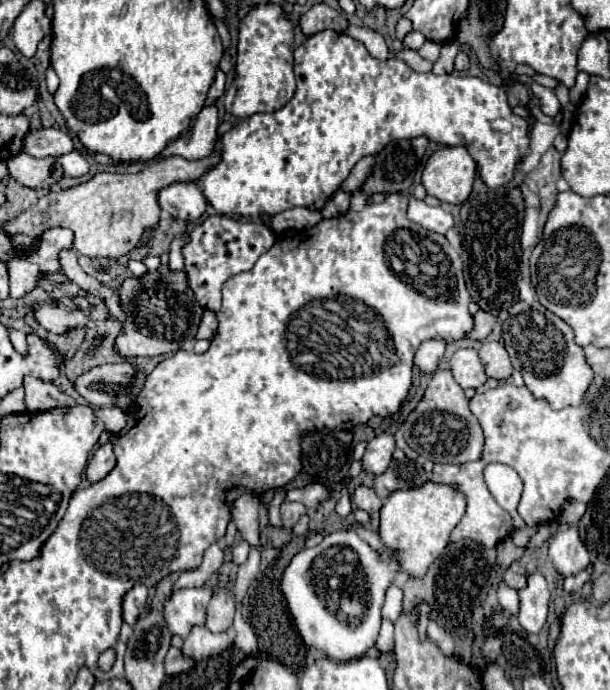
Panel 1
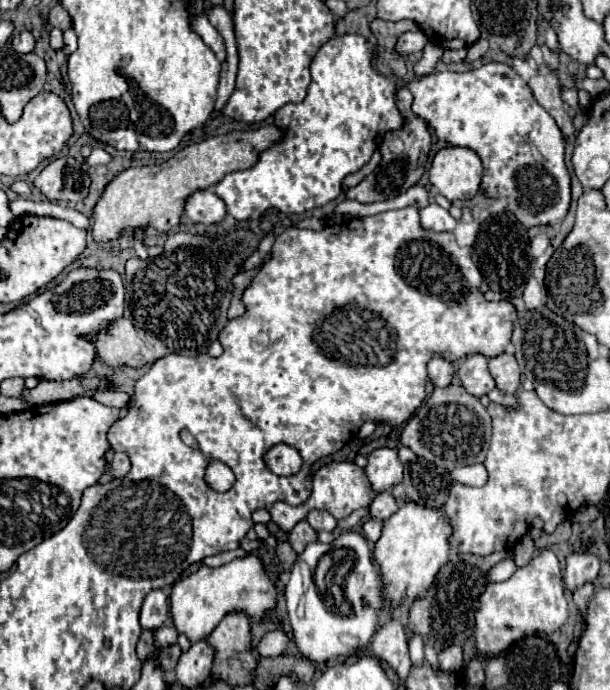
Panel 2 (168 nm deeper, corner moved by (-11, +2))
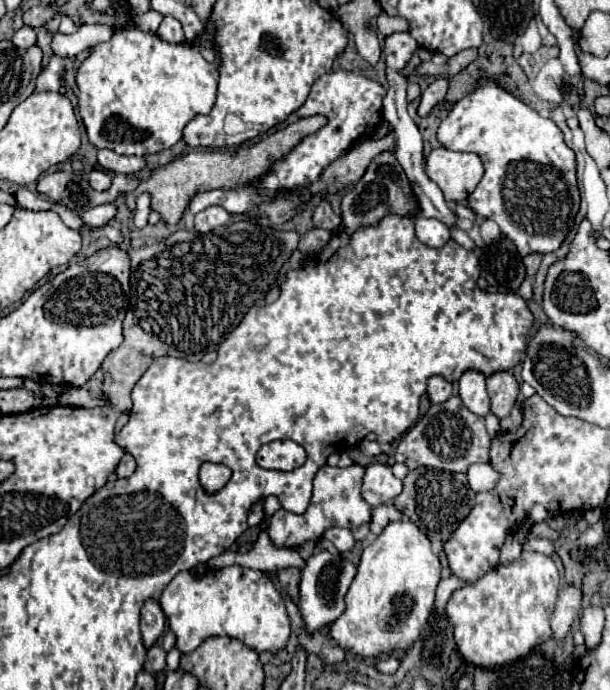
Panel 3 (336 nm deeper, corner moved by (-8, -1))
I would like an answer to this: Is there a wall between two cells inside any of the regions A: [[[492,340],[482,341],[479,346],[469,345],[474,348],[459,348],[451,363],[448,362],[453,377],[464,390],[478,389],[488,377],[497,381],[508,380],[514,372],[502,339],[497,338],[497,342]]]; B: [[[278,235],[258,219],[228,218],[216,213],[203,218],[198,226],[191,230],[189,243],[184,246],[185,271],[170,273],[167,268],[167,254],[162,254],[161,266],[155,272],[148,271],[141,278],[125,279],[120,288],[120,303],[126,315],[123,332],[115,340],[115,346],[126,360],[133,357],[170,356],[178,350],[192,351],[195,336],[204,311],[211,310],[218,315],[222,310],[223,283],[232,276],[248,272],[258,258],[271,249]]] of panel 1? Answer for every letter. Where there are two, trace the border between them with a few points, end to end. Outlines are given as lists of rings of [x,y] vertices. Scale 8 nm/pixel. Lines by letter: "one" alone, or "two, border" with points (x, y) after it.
A: two, border (477, 346), (478, 358), (488, 376)
B: two, border (185, 270), (188, 287), (195, 301), (204, 310)

